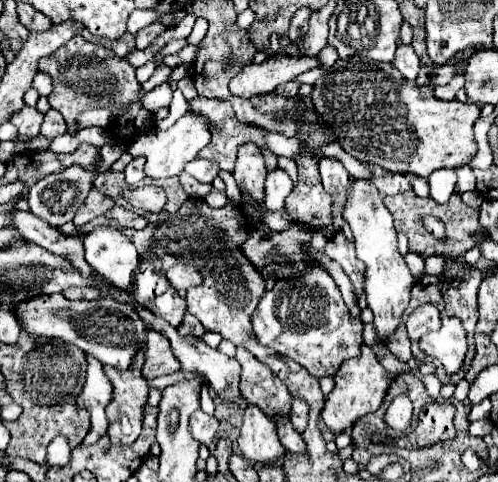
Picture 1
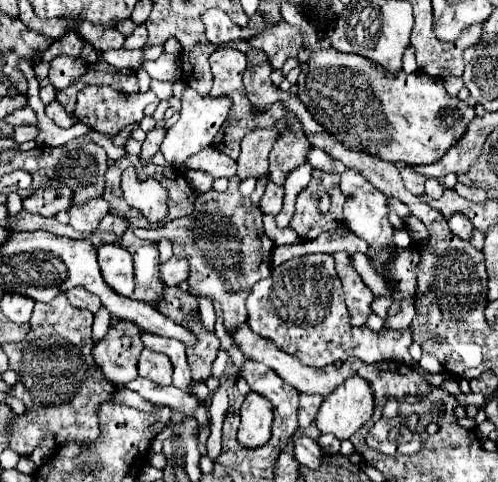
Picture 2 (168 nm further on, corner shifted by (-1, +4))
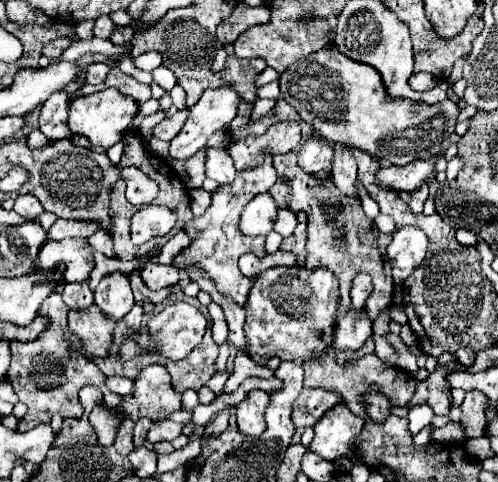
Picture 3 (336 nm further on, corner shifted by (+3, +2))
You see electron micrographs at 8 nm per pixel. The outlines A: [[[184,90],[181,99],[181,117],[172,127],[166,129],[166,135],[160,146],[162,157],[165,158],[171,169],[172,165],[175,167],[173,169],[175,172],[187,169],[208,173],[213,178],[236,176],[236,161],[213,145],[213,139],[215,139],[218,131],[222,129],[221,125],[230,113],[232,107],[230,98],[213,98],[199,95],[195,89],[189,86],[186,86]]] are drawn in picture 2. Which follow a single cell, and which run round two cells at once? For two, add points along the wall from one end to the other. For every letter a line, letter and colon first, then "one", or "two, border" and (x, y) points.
A: two, border (212, 145), (206, 146), (193, 154), (183, 164), (185, 168)

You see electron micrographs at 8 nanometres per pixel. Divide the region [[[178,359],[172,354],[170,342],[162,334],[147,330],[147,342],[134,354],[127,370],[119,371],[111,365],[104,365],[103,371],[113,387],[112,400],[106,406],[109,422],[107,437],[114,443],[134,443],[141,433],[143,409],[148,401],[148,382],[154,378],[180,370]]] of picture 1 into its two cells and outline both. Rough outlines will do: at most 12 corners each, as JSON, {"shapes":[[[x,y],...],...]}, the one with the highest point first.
{"shapes":[[[147,330],[145,381],[180,370],[170,342]],[[145,344],[127,370],[104,365],[113,387],[107,437],[134,443],[141,433],[148,382]]]}

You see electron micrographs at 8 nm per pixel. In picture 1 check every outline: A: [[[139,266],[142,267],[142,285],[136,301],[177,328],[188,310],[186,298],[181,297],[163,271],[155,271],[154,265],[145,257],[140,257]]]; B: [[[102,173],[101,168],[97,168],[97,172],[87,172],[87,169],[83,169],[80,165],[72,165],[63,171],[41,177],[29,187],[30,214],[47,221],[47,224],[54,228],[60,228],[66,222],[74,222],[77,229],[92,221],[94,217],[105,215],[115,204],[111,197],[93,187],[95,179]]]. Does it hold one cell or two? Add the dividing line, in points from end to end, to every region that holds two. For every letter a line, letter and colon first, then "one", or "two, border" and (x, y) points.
A: one
B: two, border (92, 185), (73, 216), (73, 221)

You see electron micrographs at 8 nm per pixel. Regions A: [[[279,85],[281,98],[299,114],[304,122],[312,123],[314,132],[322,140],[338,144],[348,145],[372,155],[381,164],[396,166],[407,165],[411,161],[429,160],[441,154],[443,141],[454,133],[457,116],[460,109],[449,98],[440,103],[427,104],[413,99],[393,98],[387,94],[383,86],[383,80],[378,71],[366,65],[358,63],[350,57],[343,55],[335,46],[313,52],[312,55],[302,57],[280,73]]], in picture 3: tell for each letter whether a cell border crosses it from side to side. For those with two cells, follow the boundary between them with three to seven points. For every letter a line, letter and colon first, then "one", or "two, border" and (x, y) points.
A: one

